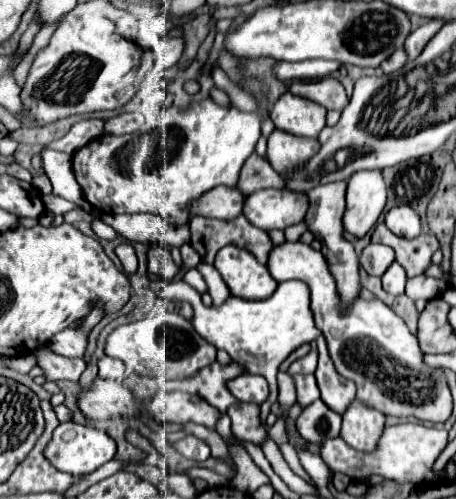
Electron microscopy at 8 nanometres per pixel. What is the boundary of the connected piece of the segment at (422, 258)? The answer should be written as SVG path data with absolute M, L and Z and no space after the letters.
M384 223L376 225L372 233L372 243L390 245L396 251L396 261L406 269L408 277L422 275L432 265L432 255L440 249L440 241L432 233L420 235L416 239L404 239L390 233Z

